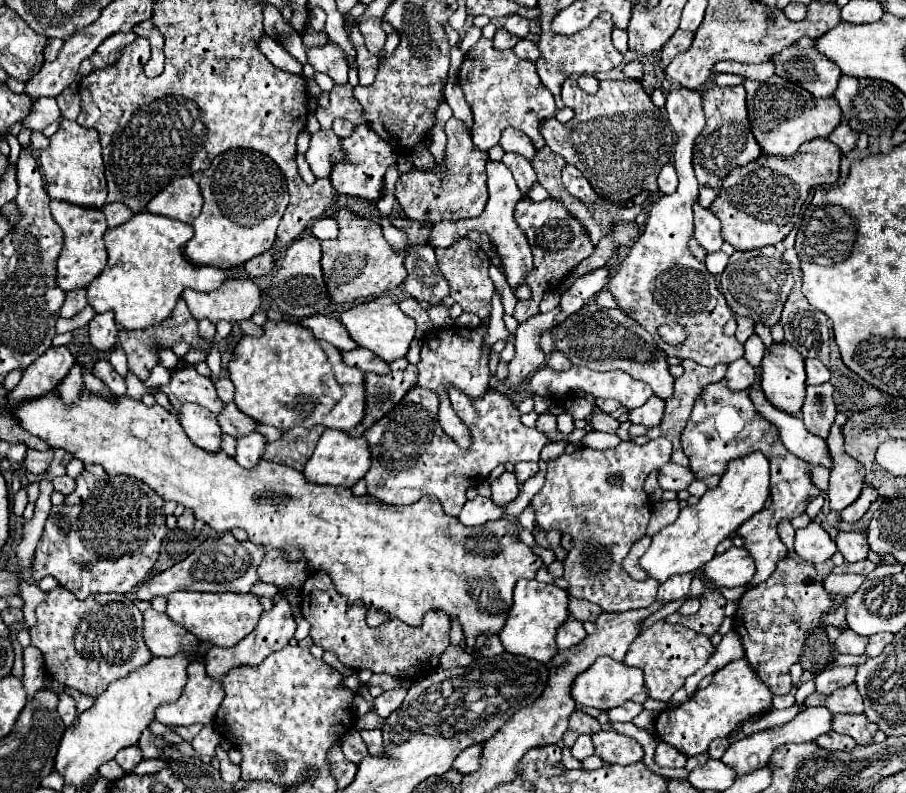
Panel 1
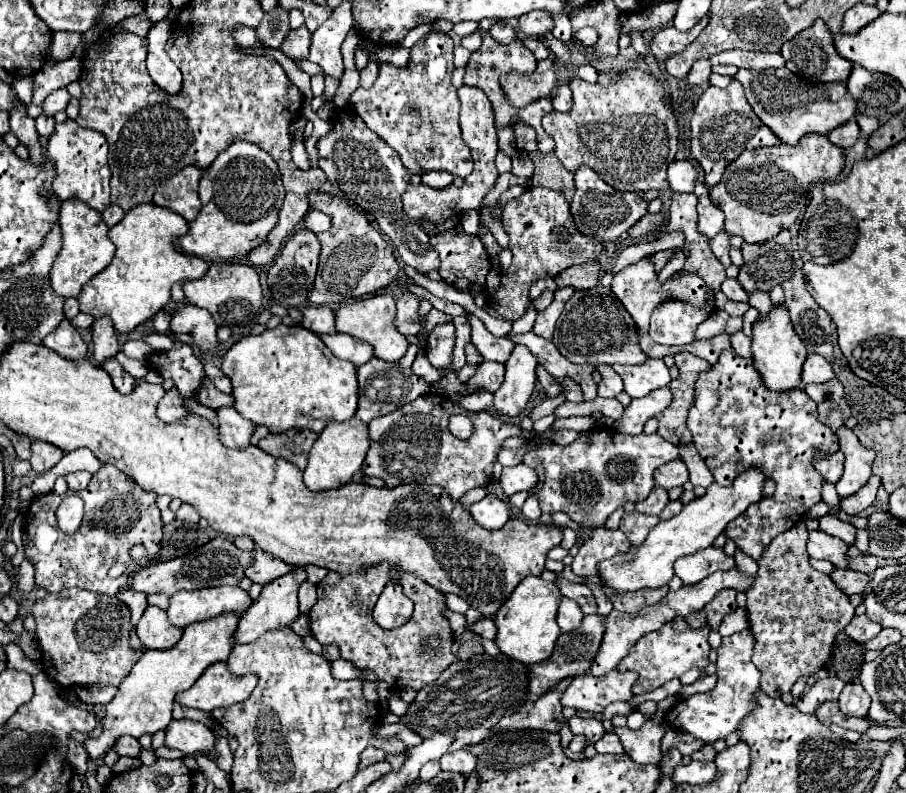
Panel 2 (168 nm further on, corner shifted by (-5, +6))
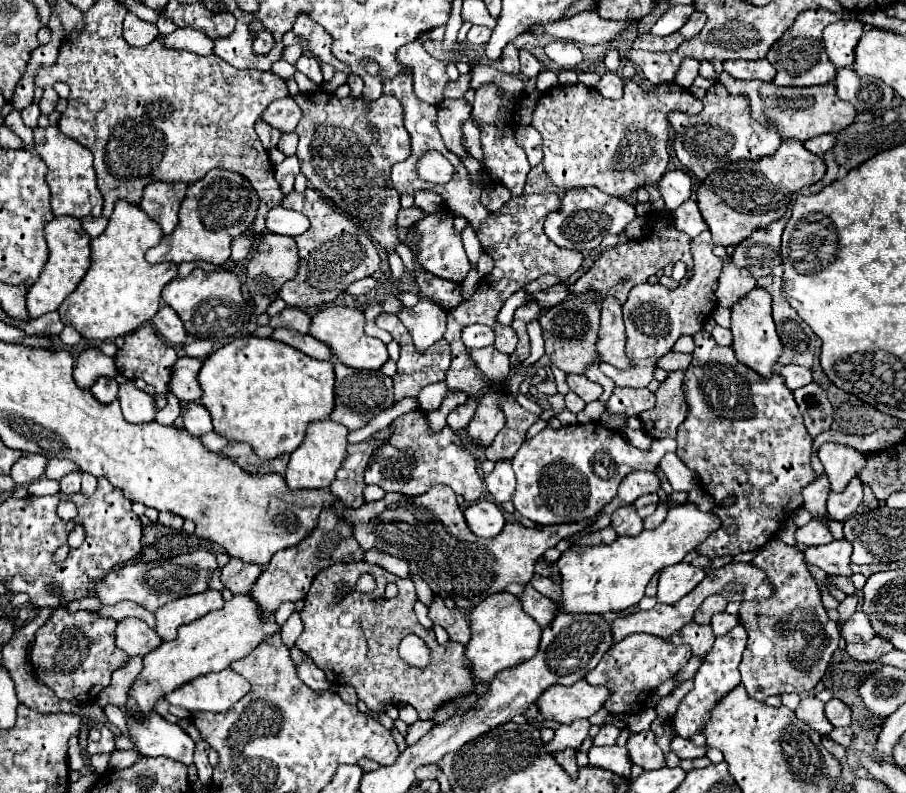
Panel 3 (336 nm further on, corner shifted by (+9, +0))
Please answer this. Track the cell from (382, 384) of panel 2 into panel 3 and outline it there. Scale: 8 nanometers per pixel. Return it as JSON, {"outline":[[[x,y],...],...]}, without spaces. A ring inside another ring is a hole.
{"outline":[[[334,362],[336,372],[336,388],[334,388],[334,402],[336,408],[330,414],[330,420],[344,424],[348,430],[364,428],[374,416],[394,406],[394,384],[392,378],[384,376],[380,370],[358,370]]]}

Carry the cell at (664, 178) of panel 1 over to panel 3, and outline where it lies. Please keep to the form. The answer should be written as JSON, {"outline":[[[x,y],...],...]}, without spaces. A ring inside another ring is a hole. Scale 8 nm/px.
{"outline":[[[670,170],[662,176],[658,192],[666,202],[668,210],[676,210],[684,200],[690,198],[690,176],[684,170]]]}

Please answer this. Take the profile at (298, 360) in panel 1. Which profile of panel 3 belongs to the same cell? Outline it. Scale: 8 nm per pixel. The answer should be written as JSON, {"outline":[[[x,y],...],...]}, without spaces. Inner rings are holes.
{"outline":[[[240,336],[220,350],[212,352],[200,368],[198,382],[202,384],[202,404],[212,414],[214,430],[234,442],[246,442],[260,458],[274,458],[284,452],[294,452],[312,422],[326,420],[334,410],[334,366],[332,362],[320,362],[304,352],[258,336]]]}

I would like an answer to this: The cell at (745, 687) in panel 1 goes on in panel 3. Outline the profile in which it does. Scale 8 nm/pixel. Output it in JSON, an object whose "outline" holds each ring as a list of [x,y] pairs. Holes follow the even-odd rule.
{"outline":[[[738,624],[736,628],[732,628],[732,632],[718,636],[712,650],[706,654],[704,664],[700,666],[700,670],[694,676],[694,690],[686,694],[686,698],[680,702],[678,712],[672,716],[672,724],[678,736],[682,738],[692,738],[694,734],[700,734],[704,724],[710,720],[712,710],[716,708],[716,704],[728,694],[732,692],[738,684],[740,684],[740,672],[738,672],[738,664],[742,660],[742,652],[746,646],[746,630],[742,628],[742,624]]]}

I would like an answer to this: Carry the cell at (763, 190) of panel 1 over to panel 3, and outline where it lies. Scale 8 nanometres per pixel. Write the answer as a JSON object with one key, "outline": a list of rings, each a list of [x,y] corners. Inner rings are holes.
{"outline":[[[784,140],[772,156],[758,160],[738,160],[710,172],[696,190],[696,202],[704,216],[714,244],[738,246],[752,232],[780,220],[794,192],[802,186],[818,182],[826,172],[826,164],[818,154],[812,154],[798,140]]]}

